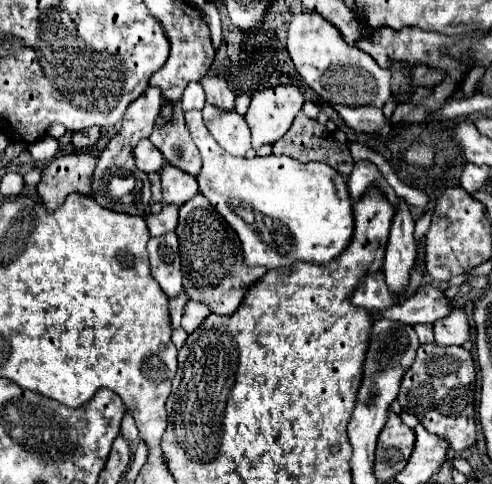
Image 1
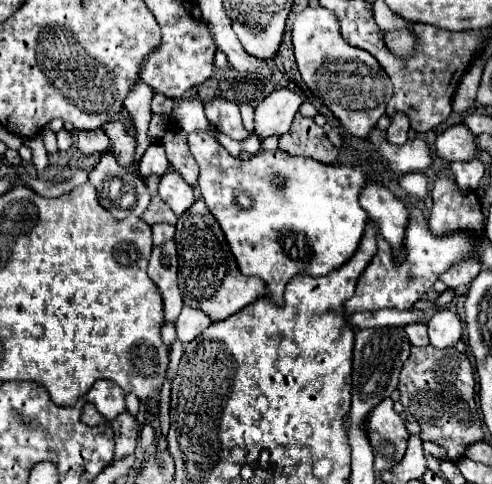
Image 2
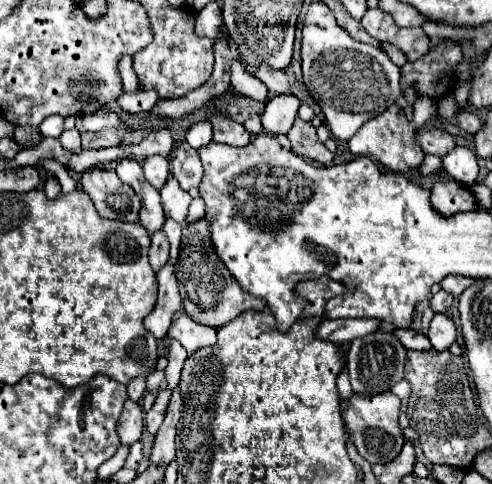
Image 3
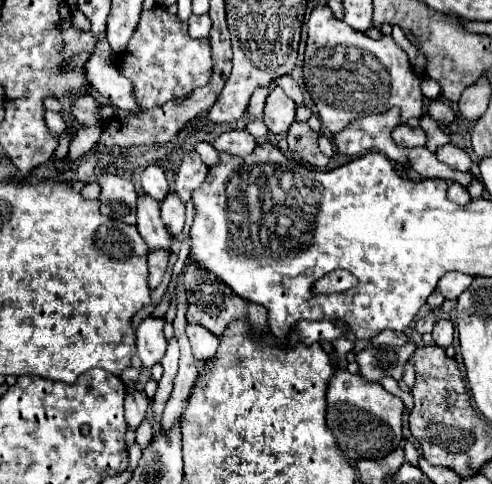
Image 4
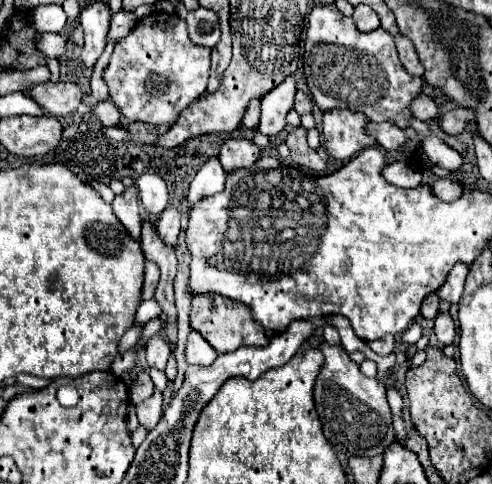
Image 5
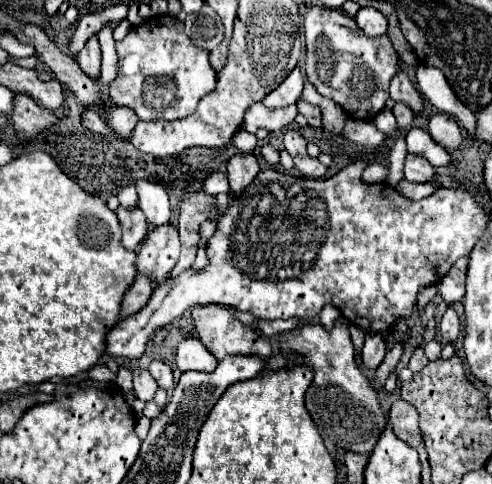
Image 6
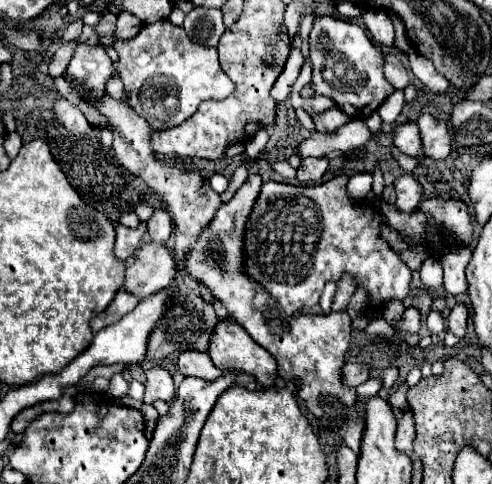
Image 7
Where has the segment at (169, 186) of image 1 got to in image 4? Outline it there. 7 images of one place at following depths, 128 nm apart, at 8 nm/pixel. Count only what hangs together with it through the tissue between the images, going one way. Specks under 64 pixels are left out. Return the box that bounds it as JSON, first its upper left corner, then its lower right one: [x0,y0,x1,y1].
[160,192,184,236]

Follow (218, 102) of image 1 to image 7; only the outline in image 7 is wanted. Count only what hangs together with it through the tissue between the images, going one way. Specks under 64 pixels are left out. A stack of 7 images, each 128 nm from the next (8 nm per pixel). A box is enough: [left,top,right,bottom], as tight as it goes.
[184,174,364,452]

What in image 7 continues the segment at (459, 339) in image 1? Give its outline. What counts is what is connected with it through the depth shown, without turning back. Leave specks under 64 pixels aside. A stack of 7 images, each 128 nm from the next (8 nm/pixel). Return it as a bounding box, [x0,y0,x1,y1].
[448,302,470,338]

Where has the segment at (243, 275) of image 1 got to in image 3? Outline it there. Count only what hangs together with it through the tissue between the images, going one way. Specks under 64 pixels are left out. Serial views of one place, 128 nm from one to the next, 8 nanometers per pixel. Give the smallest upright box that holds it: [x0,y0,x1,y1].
[176,220,266,328]

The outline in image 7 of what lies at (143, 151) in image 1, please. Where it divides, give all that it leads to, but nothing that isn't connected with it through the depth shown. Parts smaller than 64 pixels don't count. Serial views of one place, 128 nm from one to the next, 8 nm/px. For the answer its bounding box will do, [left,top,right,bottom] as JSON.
[148,208,172,244]

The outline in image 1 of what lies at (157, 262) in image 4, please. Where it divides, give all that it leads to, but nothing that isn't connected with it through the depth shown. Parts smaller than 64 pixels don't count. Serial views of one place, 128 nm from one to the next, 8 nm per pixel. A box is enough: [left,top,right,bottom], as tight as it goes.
[146,204,178,238]

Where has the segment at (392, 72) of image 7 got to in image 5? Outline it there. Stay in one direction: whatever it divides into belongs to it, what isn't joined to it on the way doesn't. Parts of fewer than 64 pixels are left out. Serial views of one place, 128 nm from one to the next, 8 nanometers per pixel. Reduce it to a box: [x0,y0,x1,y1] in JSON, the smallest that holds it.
[410,94,440,120]

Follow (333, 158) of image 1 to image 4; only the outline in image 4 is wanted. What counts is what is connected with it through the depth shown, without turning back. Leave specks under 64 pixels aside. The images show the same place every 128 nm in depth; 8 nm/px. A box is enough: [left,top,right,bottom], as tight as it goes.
[288,122,328,168]

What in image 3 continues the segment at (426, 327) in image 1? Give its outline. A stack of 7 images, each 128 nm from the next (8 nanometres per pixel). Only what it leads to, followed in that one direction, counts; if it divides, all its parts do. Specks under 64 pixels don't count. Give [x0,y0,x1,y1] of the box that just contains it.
[394,328,432,350]

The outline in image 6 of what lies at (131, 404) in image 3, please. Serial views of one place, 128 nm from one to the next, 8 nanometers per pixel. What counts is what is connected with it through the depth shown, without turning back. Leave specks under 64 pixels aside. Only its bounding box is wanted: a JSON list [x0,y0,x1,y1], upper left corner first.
[132,369,159,402]

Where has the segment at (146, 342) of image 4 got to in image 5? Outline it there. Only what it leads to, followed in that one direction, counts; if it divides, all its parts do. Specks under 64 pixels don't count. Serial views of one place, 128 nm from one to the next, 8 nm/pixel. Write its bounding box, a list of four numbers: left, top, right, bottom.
[146,336,170,370]

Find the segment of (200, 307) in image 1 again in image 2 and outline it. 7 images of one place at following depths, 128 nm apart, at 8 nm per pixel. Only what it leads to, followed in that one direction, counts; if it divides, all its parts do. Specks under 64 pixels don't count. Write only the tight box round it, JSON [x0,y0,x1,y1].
[176,308,212,344]

